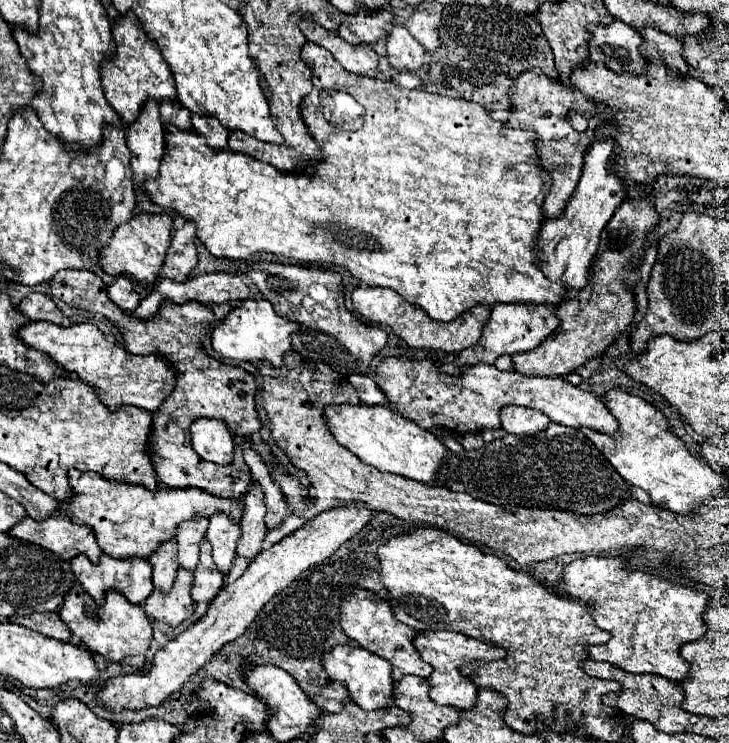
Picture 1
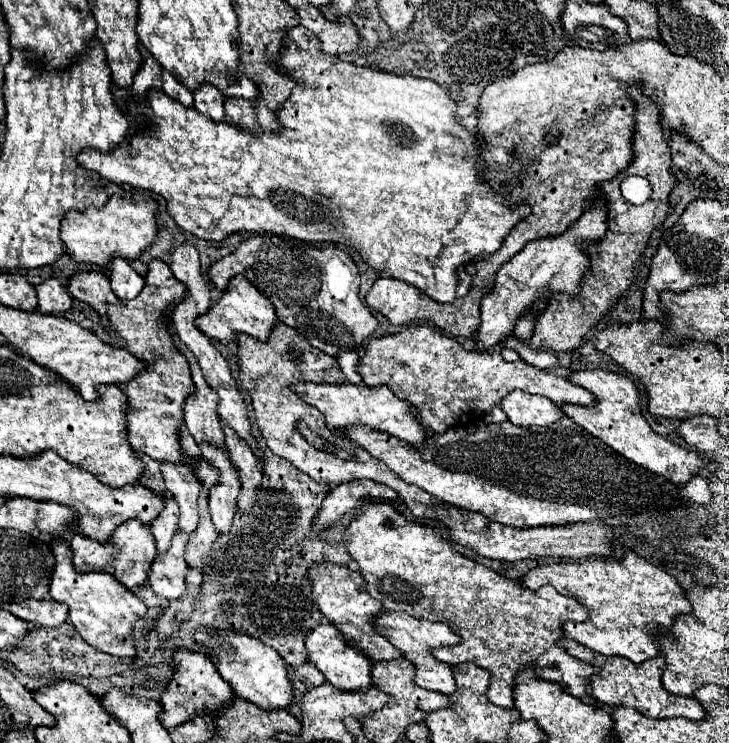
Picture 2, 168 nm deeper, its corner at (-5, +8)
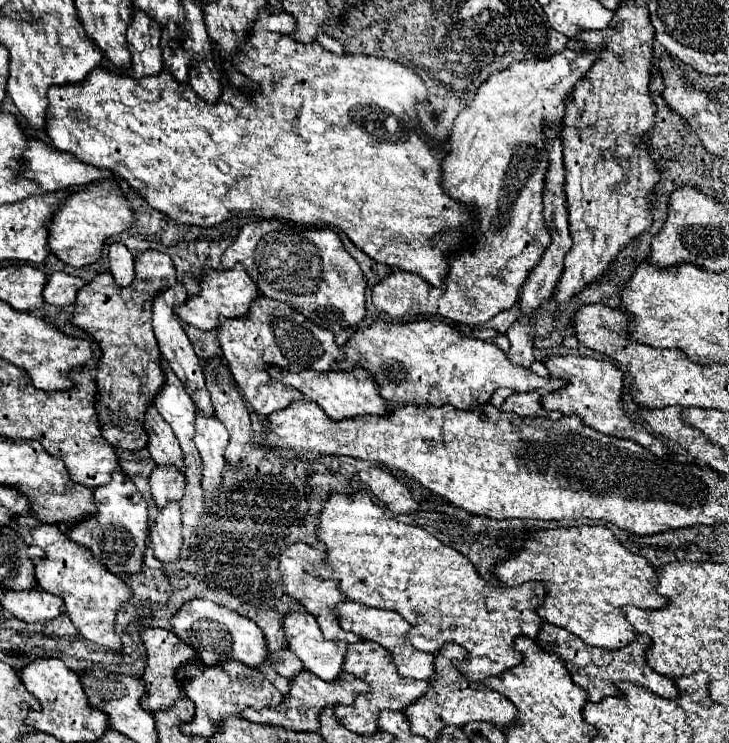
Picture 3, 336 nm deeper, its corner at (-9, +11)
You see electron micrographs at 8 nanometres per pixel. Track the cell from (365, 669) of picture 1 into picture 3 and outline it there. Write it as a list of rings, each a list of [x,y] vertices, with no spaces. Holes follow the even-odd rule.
[[[287,613],[281,619],[281,627],[285,631],[285,641],[287,647],[301,659],[303,667],[307,671],[311,671],[313,675],[325,679],[325,681],[333,681],[341,675],[341,665],[343,665],[343,657],[347,653],[347,643],[345,641],[327,641],[315,621],[315,617],[311,617],[309,613]]]

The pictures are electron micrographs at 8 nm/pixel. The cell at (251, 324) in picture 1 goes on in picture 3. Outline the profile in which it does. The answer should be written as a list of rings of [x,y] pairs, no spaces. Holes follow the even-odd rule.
[[[235,265],[229,271],[215,271],[215,269],[205,269],[203,277],[199,279],[199,293],[191,295],[179,309],[175,309],[175,315],[197,327],[197,329],[217,329],[219,327],[219,317],[243,317],[249,311],[249,303],[257,297],[257,287],[245,273],[243,265]]]

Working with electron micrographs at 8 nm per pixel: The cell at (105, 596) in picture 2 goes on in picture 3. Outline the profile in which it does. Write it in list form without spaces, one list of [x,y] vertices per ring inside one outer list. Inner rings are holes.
[[[23,513],[23,517],[17,517],[15,531],[23,539],[25,545],[39,545],[45,551],[43,559],[33,559],[35,565],[35,581],[39,587],[43,587],[47,593],[53,593],[63,599],[65,611],[71,617],[77,631],[107,649],[121,649],[121,639],[117,637],[113,625],[115,625],[115,611],[121,607],[123,601],[131,597],[131,589],[107,571],[87,547],[71,541],[57,525],[47,525],[37,521],[33,515]]]

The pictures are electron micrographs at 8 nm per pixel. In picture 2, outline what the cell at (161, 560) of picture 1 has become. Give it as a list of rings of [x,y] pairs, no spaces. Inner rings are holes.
[[[171,498],[171,500],[167,500],[163,512],[155,518],[155,524],[151,524],[151,532],[155,536],[159,554],[163,554],[163,552],[167,552],[167,548],[171,548],[171,540],[173,540],[175,532],[179,530],[177,522],[179,522],[179,506]]]

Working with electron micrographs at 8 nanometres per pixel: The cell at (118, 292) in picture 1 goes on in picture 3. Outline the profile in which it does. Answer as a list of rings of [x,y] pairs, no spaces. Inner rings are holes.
[[[119,241],[109,245],[109,271],[113,273],[115,283],[119,287],[129,287],[133,283],[135,261],[133,261],[133,255],[129,253],[129,249]]]

